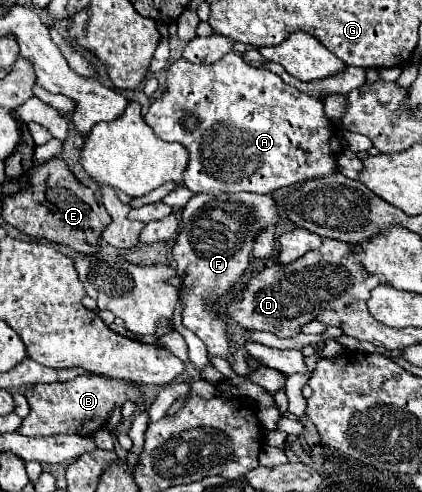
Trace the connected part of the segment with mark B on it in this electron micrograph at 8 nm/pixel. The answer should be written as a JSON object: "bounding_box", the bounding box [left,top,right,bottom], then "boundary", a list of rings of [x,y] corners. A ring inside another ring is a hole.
{"bounding_box":[18,375,144,437],"boundary":[[[78,375],[72,381],[64,383],[44,383],[44,385],[34,385],[26,389],[26,399],[30,403],[30,415],[22,421],[18,433],[26,437],[50,437],[50,435],[80,435],[80,437],[92,437],[96,431],[104,429],[112,411],[122,407],[126,401],[134,401],[136,405],[144,403],[144,393],[140,391],[138,385],[132,385],[130,381],[116,381],[100,375]]]}

